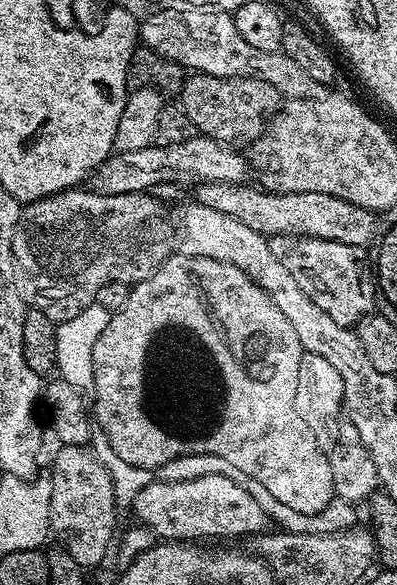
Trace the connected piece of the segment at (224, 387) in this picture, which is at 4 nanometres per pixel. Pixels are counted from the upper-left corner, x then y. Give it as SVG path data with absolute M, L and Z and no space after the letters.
M183 253L169 254L156 272L129 290L128 300L118 312L118 319L124 327L152 327L152 331L115 331L109 326L102 329L102 337L94 341L94 381L92 382L94 392L96 391L94 419L99 430L114 449L114 453L118 453L118 457L122 457L126 465L157 469L156 467L166 466L171 459L173 462L187 455L210 453L214 457L226 457L230 465L235 465L236 468L242 469L242 473L254 477L254 481L266 485L266 489L270 489L270 494L278 497L282 505L287 505L290 509L298 509L298 513L318 513L332 503L334 492L327 454L322 450L322 445L316 440L314 433L306 429L306 421L302 421L302 417L296 412L294 401L298 365L305 352L304 346L298 341L298 333L294 333L294 325L286 321L282 309L278 309L278 305L270 301L266 292L245 271L210 257Z

